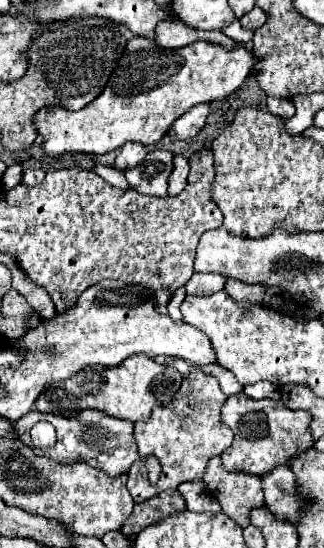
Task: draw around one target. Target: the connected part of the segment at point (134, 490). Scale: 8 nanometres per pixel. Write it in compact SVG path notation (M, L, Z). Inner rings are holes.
M198 366L190 368L190 376L184 376L178 396L168 406L152 410L150 420L134 424L134 438L140 450L140 456L156 456L162 464L162 474L156 484L148 482L146 468L142 460L134 462L128 472L128 490L134 502L148 500L164 490L178 488L188 480L202 480L206 464L210 458L220 456L232 444L232 430L220 424L220 408L226 402L226 394L220 390L218 380L204 374Z

